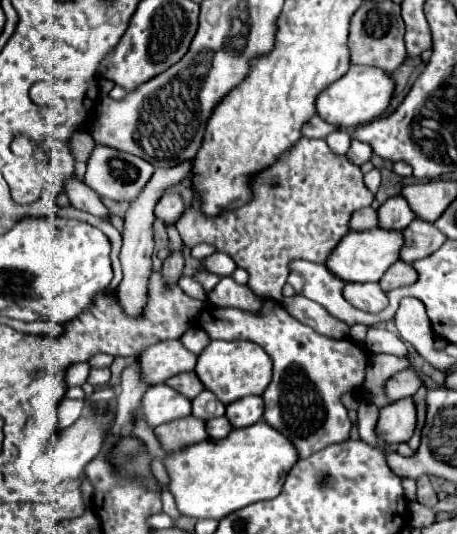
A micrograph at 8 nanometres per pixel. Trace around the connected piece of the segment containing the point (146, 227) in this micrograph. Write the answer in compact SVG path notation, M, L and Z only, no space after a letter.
M193 160L177 164L173 168L155 168L151 180L139 194L139 198L129 206L125 212L125 222L123 222L123 248L119 254L119 260L123 264L123 280L119 284L119 300L125 308L127 314L135 316L143 312L145 300L147 300L147 278L151 274L151 254L153 254L153 220L155 220L155 204L159 198L169 192L173 186L177 186L181 180L193 176Z

